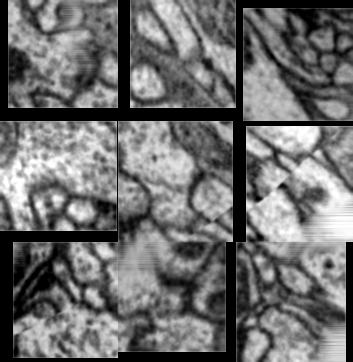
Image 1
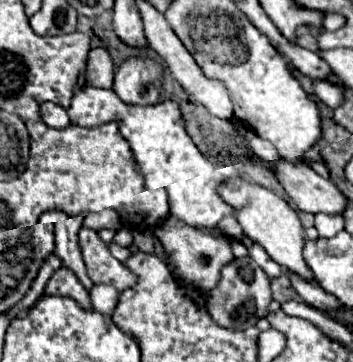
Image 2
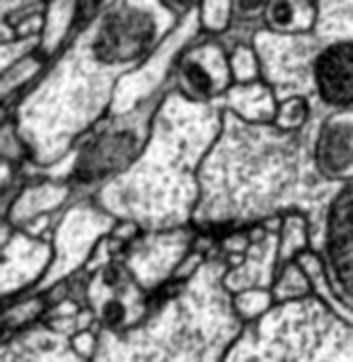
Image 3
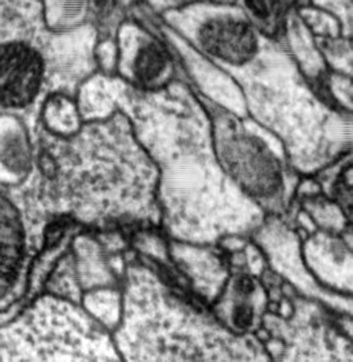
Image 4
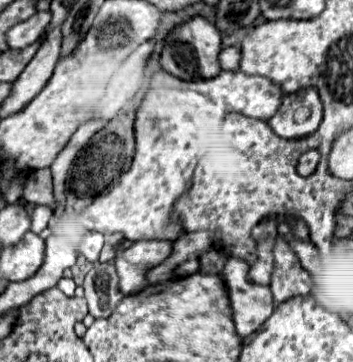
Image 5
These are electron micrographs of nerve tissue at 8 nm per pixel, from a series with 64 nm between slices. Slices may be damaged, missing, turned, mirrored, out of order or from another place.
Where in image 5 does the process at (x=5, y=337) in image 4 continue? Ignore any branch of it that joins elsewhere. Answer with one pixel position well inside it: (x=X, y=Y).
(x=298, y=355)

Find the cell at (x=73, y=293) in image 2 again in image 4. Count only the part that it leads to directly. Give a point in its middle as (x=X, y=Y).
(x=63, y=282)

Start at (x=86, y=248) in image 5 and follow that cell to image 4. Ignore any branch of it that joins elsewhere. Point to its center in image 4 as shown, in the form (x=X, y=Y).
(x=256, y=263)

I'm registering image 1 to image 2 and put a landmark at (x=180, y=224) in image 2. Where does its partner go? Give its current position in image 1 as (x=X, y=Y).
(x=158, y=232)

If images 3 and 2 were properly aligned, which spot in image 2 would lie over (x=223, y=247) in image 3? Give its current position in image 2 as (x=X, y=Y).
(x=137, y=244)

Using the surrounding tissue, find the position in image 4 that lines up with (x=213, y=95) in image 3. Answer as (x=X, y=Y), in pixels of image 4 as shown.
(x=136, y=93)

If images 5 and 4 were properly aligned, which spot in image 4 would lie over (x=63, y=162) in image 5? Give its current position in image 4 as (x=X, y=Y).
(x=288, y=168)

